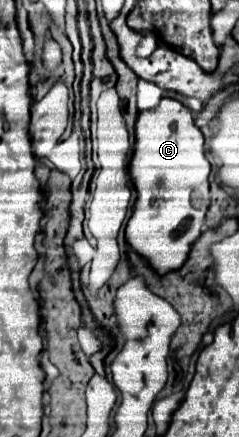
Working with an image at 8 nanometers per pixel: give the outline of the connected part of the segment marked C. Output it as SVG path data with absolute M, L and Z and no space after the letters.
M162 98L156 108L140 112L136 120L134 156L130 162L130 176L138 200L126 226L126 242L158 276L180 270L202 234L206 210L210 206L208 174L210 162L204 152L204 136L186 106L178 100Z

